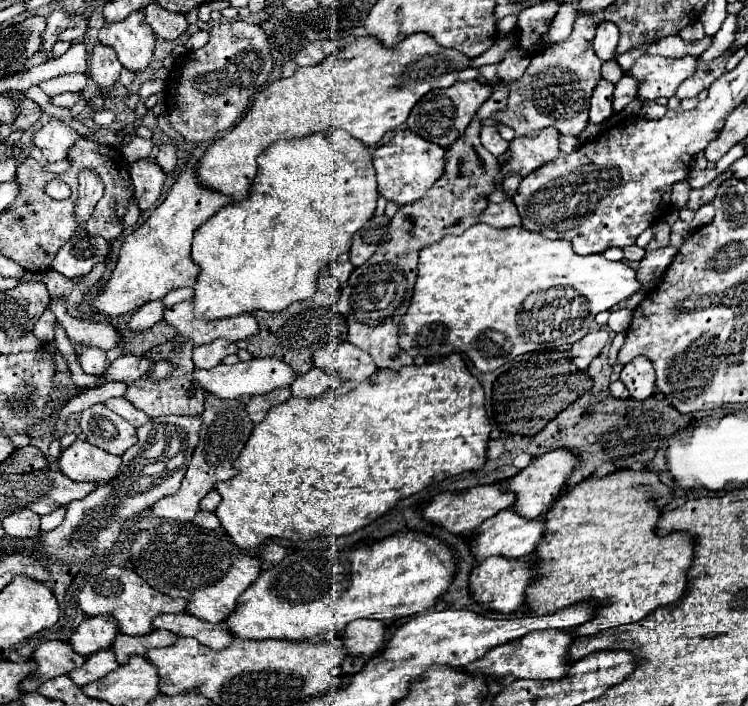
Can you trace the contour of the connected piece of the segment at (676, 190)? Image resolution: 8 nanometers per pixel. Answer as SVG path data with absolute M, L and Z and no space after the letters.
M684 178L684 180L680 180L680 182L676 182L674 186L672 186L672 206L674 208L684 208L686 206L686 202L688 202L688 194L690 194L690 184L688 184L688 180Z

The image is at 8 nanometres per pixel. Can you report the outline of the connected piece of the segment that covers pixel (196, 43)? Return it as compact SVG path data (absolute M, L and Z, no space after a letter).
M201 31L198 32L196 34L194 34L193 36L191 36L186 43L184 44L184 46L189 50L197 50L201 47L203 47L210 38L210 34L209 32L206 31Z

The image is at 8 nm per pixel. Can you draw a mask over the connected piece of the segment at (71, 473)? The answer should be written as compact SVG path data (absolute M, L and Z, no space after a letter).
M76 440L64 448L58 458L58 468L76 482L110 482L120 470L120 456L112 456L88 440Z

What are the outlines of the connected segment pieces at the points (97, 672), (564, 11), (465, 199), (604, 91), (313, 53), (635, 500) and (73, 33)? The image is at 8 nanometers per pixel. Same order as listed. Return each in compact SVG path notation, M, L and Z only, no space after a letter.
M108 648L108 650L100 650L100 652L96 652L96 654L92 654L92 656L86 660L84 666L72 670L72 674L68 674L68 676L72 676L72 680L74 680L76 684L86 686L86 684L90 684L90 682L94 682L94 680L106 676L108 672L112 672L112 670L116 670L116 668L118 668L118 664L116 664L116 654Z
M562 4L560 12L554 16L552 28L548 28L548 36L544 36L544 40L548 40L548 44L550 44L550 42L560 42L560 40L568 38L572 32L572 24L576 20L576 14L578 14L576 6Z
M464 134L446 154L446 172L426 192L424 198L398 208L388 230L388 242L372 254L368 264L354 268L348 284L340 290L336 310L348 320L348 342L368 352L378 368L400 370L412 364L412 356L398 344L400 322L408 310L418 252L446 234L460 234L480 222L480 212L488 206L488 198L496 188L500 162L480 144L478 134Z
M600 80L600 84L594 88L594 94L590 100L590 122L592 124L602 124L614 114L612 92L614 92L614 84L610 84L608 80Z
M316 40L316 42L308 44L308 46L304 46L296 54L296 64L298 66L316 66L324 58L328 58L334 50L336 50L336 46L334 46L332 40Z
M616 470L602 478L590 476L560 496L544 516L546 530L536 548L536 558L542 562L544 576L526 590L528 610L532 614L552 614L568 604L596 598L600 608L594 620L574 628L576 636L592 636L600 630L638 622L656 608L676 602L686 592L686 574L694 560L696 538L688 532L658 534L662 508L672 502L672 498L674 490L662 484L660 476L652 470Z
M82 18L79 26L75 26L63 31L58 37L58 42L71 41L73 39L81 38L88 27L88 22L88 19Z

